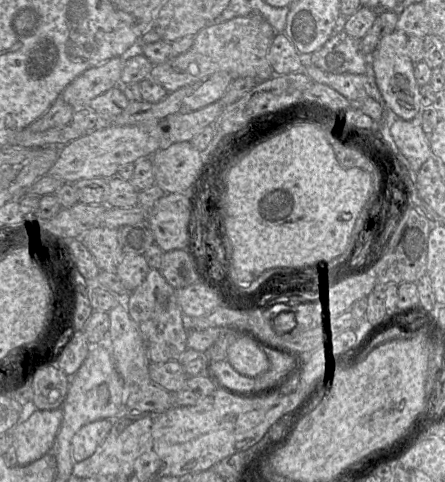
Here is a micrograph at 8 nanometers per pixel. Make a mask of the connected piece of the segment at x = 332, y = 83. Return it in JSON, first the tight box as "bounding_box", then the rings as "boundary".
{"bounding_box":[302,59,387,110],"boundary":[[[306,59],[302,71],[314,82],[327,85],[343,95],[351,104],[361,104],[369,96],[382,105],[383,109],[387,110],[385,101],[376,84],[370,59],[368,59],[367,71],[362,75],[328,73],[308,63]]]}

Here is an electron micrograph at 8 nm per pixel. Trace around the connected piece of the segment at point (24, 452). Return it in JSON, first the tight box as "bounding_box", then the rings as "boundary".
{"bounding_box":[13,409,62,465],"boundary":[[[62,409],[23,410],[21,420],[13,428],[13,447],[17,464],[28,465],[52,449],[55,437],[62,422]]]}

